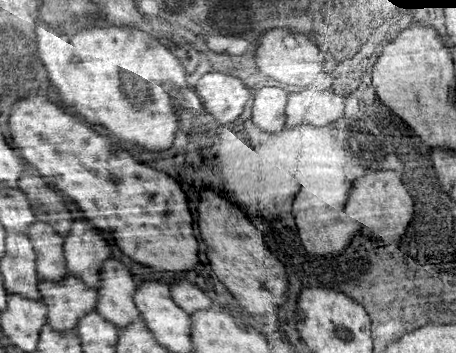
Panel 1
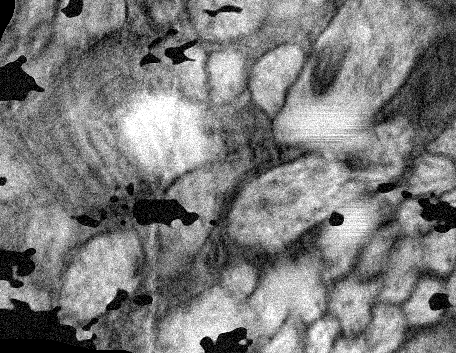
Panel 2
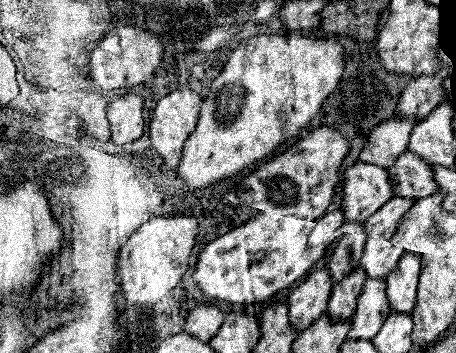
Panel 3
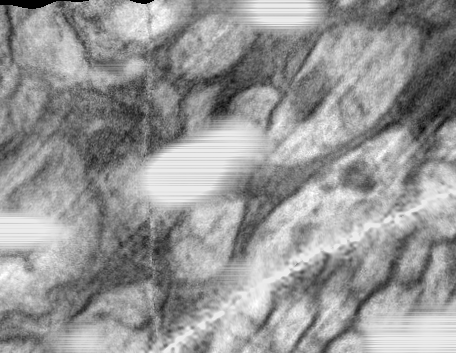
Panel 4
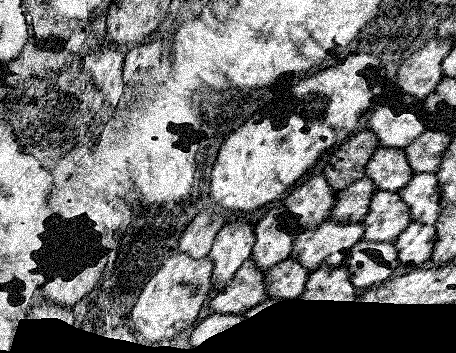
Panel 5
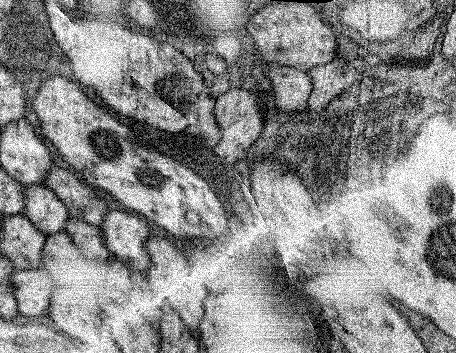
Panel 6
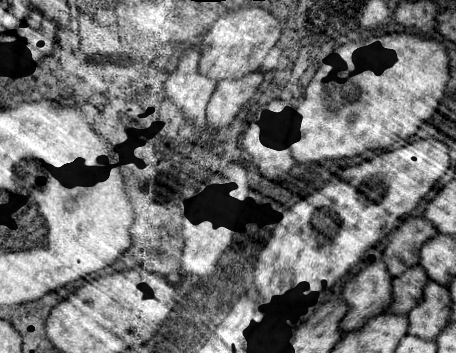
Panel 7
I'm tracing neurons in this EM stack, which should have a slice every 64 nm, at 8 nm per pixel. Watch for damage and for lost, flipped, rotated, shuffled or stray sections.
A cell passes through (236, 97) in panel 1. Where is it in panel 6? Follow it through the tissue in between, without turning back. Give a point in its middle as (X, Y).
(236, 111)

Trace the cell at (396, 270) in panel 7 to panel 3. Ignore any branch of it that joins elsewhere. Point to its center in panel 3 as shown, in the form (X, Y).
(346, 256)

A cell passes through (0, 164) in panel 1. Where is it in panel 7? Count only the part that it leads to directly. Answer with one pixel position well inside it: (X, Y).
(455, 208)

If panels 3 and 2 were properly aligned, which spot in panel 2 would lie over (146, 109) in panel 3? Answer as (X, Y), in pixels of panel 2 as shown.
(251, 60)

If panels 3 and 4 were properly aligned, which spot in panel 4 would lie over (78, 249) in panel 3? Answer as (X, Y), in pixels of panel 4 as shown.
(105, 235)

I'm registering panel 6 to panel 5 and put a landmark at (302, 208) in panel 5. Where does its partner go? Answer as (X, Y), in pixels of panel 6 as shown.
(139, 242)

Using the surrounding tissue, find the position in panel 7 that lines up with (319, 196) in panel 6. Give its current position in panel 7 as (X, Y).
(178, 209)

